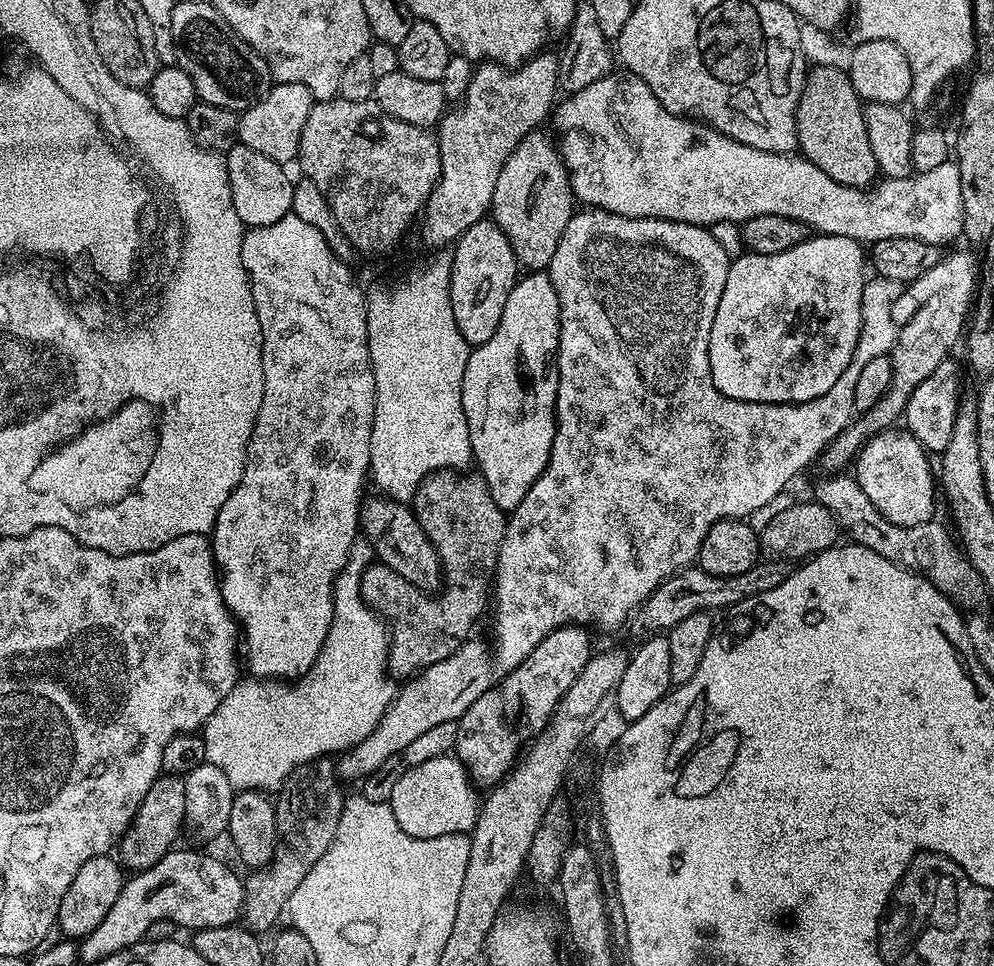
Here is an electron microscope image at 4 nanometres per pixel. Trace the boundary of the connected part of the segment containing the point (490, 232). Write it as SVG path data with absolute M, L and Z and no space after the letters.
M491 218L474 222L467 228L454 241L451 253L450 306L454 310L454 322L469 346L490 342L490 338L494 338L494 330L498 330L498 322L502 322L506 298L518 279L516 255Z

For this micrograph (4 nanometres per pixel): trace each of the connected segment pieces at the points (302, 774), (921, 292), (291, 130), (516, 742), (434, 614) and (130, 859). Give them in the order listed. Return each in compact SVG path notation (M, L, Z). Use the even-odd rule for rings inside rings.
M331 759L313 760L311 764L301 764L288 775L275 797L277 834L276 849L273 858L264 868L249 871L243 877L244 910L243 923L249 932L257 934L271 933L277 927L276 919L285 915L288 900L298 890L302 878L310 874L314 862L326 854L334 834L338 830L338 818L342 810L346 793L340 789L341 777L338 768ZM272 928L272 929L271 929Z
M960 250L950 255L947 253L944 257L941 257L940 261L934 267L931 267L926 274L920 275L918 279L911 281L901 291L901 299L903 301L924 301L917 306L916 313L905 324L903 322L899 325L896 333L896 344L893 345L890 353L892 358L892 381L888 387L888 392L869 412L863 413L862 418L849 424L844 429L844 432L838 434L838 438L834 438L831 444L824 449L822 453L822 464L824 462L828 470L847 469L844 467L847 464L849 467L855 461L856 457L860 455L860 450L864 447L864 441L868 439L870 434L875 434L889 426L895 425L904 415L904 407L910 398L910 394L914 394L914 390L918 390L918 382L922 382L922 378L930 378L930 374L934 374L934 369L955 353L952 351L955 350L956 343L959 340L961 343L962 337L966 332L966 325L970 319L970 307L973 303L977 286L978 272L976 276L976 258L972 253Z
M273 83L272 89L265 96L261 96L245 112L239 113L236 125L239 143L250 146L250 150L258 150L258 154L266 154L266 158L274 162L291 165L291 160L293 163L300 155L302 130L306 126L306 118L310 118L313 103L306 86Z
M573 623L554 630L525 660L507 673L497 686L488 689L457 723L458 738L454 755L464 763L477 785L495 786L512 771L524 740L524 696L528 696L528 724L535 730L548 727L560 699L574 686L574 678L582 674L586 662L594 654L589 629ZM520 748L520 749L519 749ZM516 751L517 756L516 756Z
M456 470L432 472L425 476L420 489L410 501L410 507L415 512L422 530L426 530L430 542L440 553L443 575L447 579L449 576L452 580L460 580L460 584L452 584L449 588L447 585L439 595L429 594L406 582L406 578L394 574L394 570L379 562L368 565L360 583L360 593L364 595L368 607L390 625L388 666L393 677L411 678L429 668L434 662L442 662L450 654L457 652L461 644L473 635L472 627L479 622L487 602L489 605L490 581L496 570L496 560L500 556L500 543L505 530L508 529L508 516L490 496L483 476L464 475L468 474L461 474Z
M163 773L139 804L135 818L118 842L119 863L130 872L144 872L173 849L173 844L185 823L186 790L181 775Z

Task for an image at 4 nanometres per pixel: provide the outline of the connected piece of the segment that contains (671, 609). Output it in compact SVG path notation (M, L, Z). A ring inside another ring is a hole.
M757 560L750 570L733 576L715 576L699 566L689 566L675 572L669 580L664 580L640 605L634 616L634 624L640 628L649 628L649 633L656 634L682 622L689 614L695 612L712 612L716 608L731 610L735 604L746 598L754 598L766 590L774 590L774 586L782 586L786 578L794 571L793 565L786 560ZM661 628L661 629L660 629Z

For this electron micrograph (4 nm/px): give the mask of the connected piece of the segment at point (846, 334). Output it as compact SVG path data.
M809 235L798 246L790 246L790 250L782 250L782 254L758 254L745 251L744 255L735 257L728 265L726 286L722 289L722 299L718 301L718 314L714 314L714 326L710 326L710 374L714 386L726 398L745 400L746 402L766 402L767 404L801 404L814 398L822 398L834 382L846 370L851 355L858 344L860 327L862 326L862 290L866 283L865 249L854 238L841 236Z

